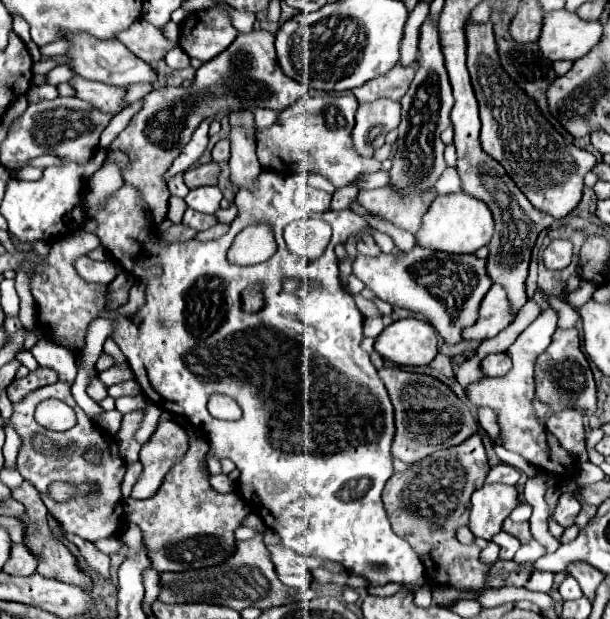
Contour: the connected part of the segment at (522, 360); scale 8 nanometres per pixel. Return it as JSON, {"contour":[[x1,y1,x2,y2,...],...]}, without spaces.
{"contour":[[554,308,544,310,520,336,518,340,508,348,508,354,512,358,512,370,506,376,500,378,480,378,478,382,472,382,466,386,466,396,472,402,474,408,490,408,498,416,500,426,500,440,506,450,518,452,524,456,530,464,536,468,542,468,546,472,554,472,556,476,566,476,574,472,574,458,570,452,566,452,554,434,542,426,532,408,534,400,534,360,540,352,544,352,550,344,550,336,554,334,558,324,558,312]]}

